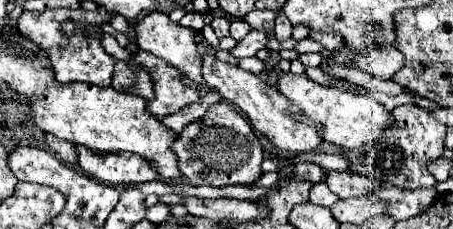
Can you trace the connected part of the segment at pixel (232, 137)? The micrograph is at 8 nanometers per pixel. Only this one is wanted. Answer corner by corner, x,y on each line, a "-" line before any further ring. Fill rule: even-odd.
216,102
198,122
190,122
184,132
172,144
172,152
178,156
178,168
188,184
208,186
230,186
230,184
252,184
260,178
260,164
264,150
254,134
248,120
228,102

